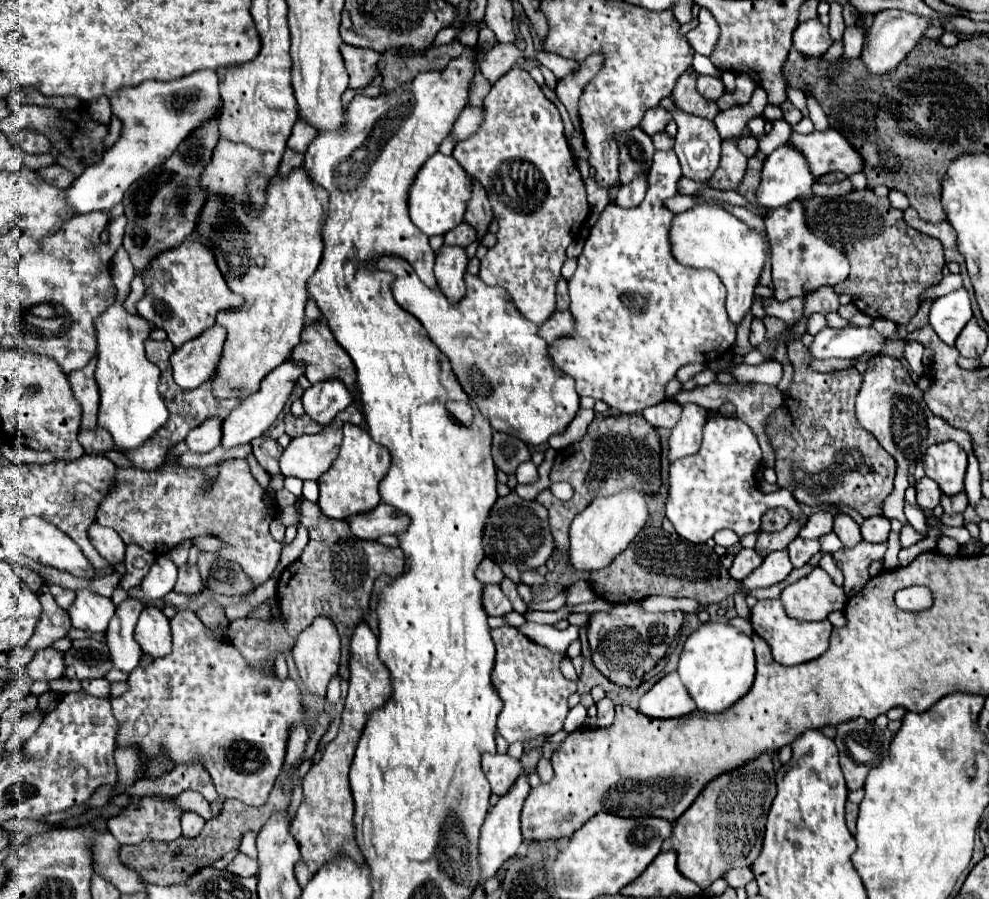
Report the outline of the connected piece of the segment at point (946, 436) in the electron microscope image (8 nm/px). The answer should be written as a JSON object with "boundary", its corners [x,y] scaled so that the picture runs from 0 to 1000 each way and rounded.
{"boundary":[[[885,395],[877,404],[877,413],[873,415],[873,428],[867,437],[865,446],[865,462],[867,468],[873,477],[877,477],[889,495],[903,506],[907,513],[907,528],[905,528],[905,546],[899,551],[901,555],[893,560],[893,573],[903,575],[911,580],[913,584],[919,584],[915,571],[913,571],[913,551],[915,544],[919,542],[919,519],[945,493],[956,493],[956,491],[966,491],[976,499],[978,504],[984,502],[982,488],[976,479],[964,477],[960,471],[956,471],[951,464],[945,464],[937,448],[933,446],[933,435],[927,433],[923,426],[919,413],[909,404],[909,399],[899,397],[899,395]]]}

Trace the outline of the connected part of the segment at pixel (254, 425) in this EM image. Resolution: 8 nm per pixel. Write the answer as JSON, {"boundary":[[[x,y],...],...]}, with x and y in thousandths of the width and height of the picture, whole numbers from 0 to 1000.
{"boundary":[[[288,402],[286,406],[282,406],[280,410],[276,410],[266,424],[264,424],[264,430],[260,437],[252,439],[246,444],[246,448],[225,468],[225,488],[223,488],[223,497],[225,499],[236,499],[244,493],[254,493],[258,486],[264,486],[272,473],[280,466],[280,462],[284,459],[292,437],[296,435],[296,428],[300,424],[300,419],[306,417],[306,410],[300,408],[298,404],[294,402]]]}

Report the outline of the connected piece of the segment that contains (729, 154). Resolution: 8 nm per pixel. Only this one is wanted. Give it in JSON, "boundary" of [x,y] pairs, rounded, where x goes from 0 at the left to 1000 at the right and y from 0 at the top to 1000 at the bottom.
{"boundary":[[[735,155],[735,157],[731,157],[731,170],[729,170],[727,188],[719,197],[717,206],[721,210],[737,212],[737,210],[747,206],[747,201],[751,199],[753,188],[755,188],[755,175],[745,168],[741,155]]]}

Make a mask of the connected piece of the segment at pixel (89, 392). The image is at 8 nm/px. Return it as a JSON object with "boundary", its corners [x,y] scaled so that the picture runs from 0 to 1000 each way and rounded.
{"boundary":[[[98,393],[84,410],[70,415],[74,439],[80,444],[82,453],[84,453],[82,473],[86,473],[90,477],[94,477],[98,473],[98,457],[100,457],[100,430],[96,424],[96,408],[98,408]]]}

